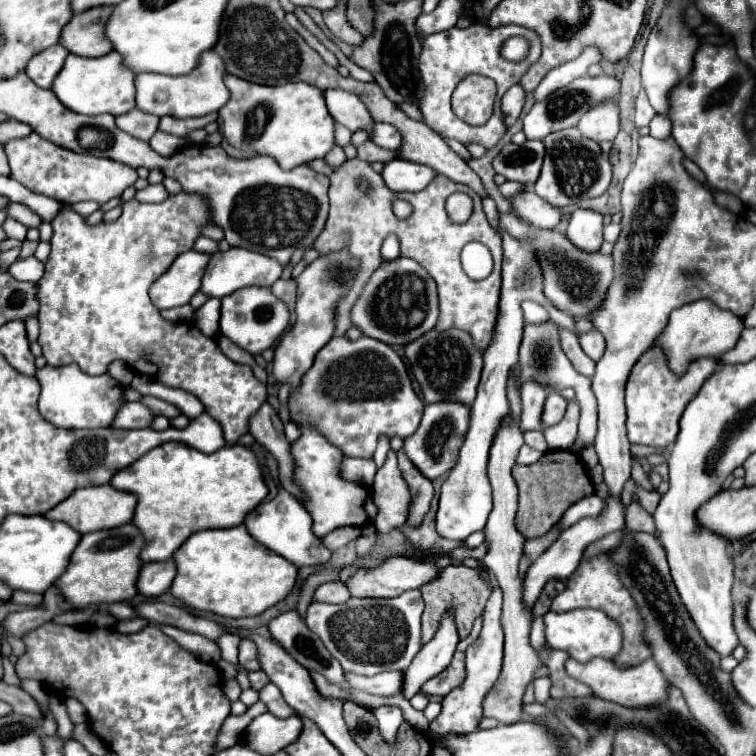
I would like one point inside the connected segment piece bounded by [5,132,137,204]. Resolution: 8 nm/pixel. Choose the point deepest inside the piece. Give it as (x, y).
(39, 165)

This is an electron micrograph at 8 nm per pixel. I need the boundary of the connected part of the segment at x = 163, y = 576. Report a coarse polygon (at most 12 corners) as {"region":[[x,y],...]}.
{"region":[[149,562],[141,568],[137,586],[145,596],[171,588],[177,566]]}

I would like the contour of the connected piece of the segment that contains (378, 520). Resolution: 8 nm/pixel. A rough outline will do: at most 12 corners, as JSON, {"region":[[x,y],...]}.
{"region":[[395,452],[377,470],[377,532],[403,526],[411,496]]}

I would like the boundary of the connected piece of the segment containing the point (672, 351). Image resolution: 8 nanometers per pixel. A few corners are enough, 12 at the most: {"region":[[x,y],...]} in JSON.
{"region":[[711,300],[671,312],[653,346],[683,376],[737,344],[743,320]]}

